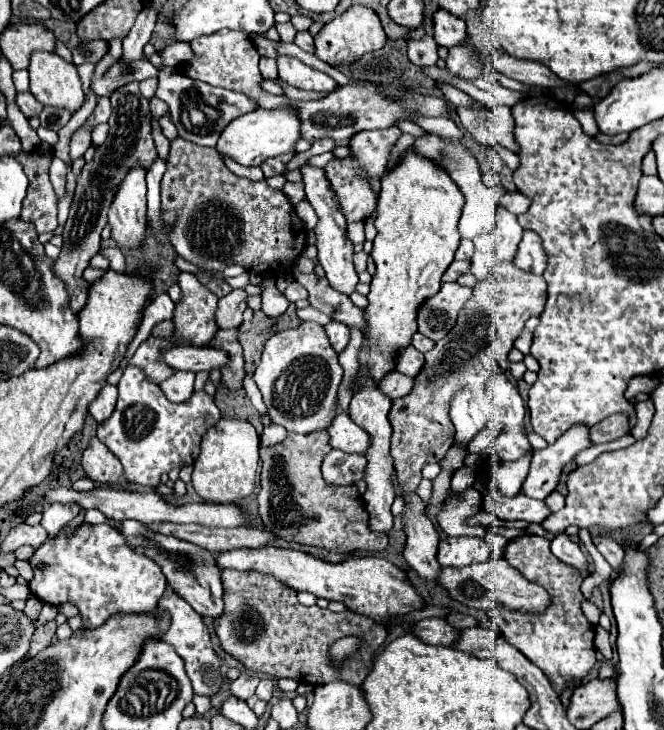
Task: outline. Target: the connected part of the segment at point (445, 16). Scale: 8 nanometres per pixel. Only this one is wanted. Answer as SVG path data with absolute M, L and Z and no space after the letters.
M438 8L434 12L432 32L434 32L434 40L438 46L452 48L452 46L458 46L466 40L466 22L458 16L454 16L452 12Z

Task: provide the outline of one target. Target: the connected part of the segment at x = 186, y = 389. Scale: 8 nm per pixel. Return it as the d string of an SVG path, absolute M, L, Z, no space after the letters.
M188 372L188 374L174 374L172 378L164 380L160 384L160 388L164 390L166 398L174 404L178 402L186 402L192 392L194 392L194 372Z

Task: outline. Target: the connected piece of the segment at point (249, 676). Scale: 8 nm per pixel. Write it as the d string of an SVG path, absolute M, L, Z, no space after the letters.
M242 672L242 674L240 674L240 678L238 678L238 680L234 680L234 684L230 684L230 692L232 692L236 698L248 700L250 696L254 696L258 682L260 682L260 676L258 676L258 674Z

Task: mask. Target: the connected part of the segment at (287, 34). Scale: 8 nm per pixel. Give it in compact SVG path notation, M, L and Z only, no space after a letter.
M292 22L276 24L274 28L278 30L278 34L280 34L280 40L282 40L282 42L292 42L292 40L294 40L294 36L296 36L296 28L292 26Z

